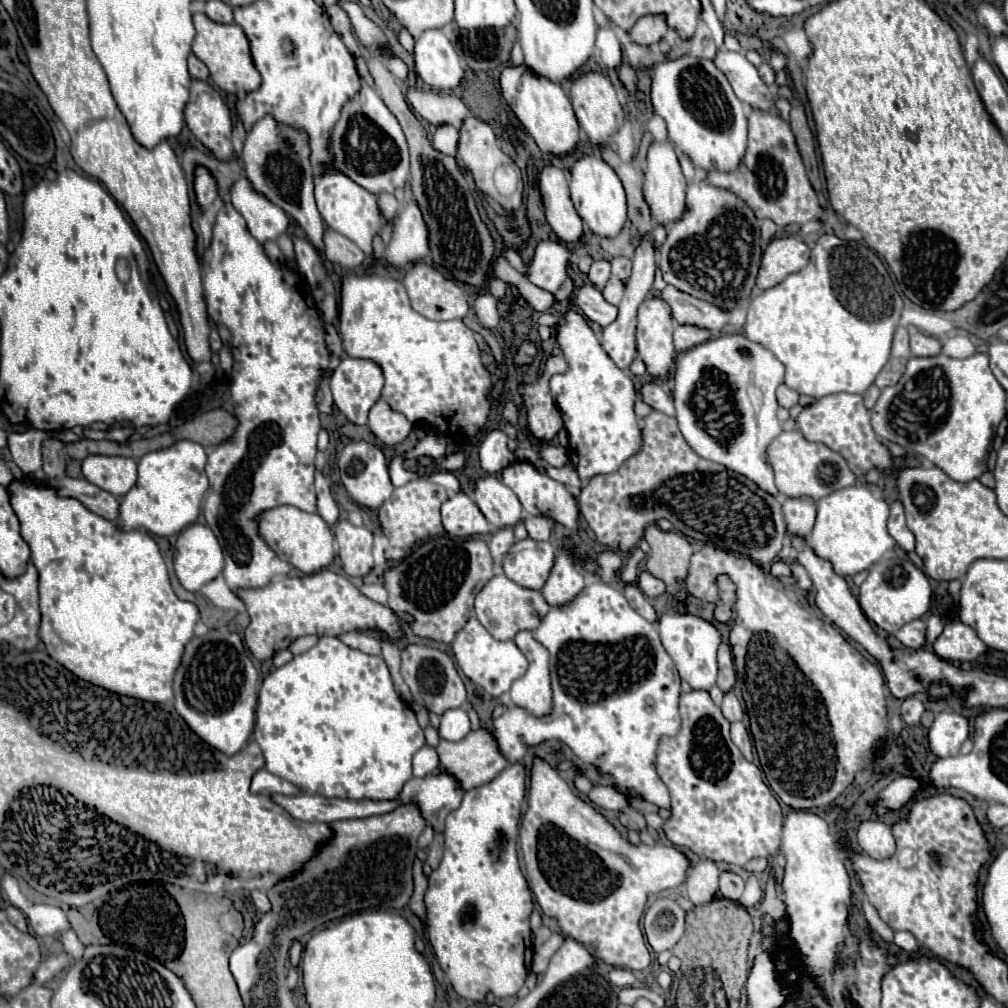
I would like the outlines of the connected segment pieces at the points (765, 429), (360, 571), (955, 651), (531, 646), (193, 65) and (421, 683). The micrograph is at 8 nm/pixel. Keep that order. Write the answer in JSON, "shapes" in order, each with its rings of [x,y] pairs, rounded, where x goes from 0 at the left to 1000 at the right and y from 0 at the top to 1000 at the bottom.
{"shapes":[[[[715,332],[711,336],[703,336],[670,358],[670,392],[668,400],[672,406],[674,426],[682,438],[682,441],[707,459],[721,461],[721,465],[735,469],[749,477],[757,487],[765,491],[773,491],[767,479],[767,465],[761,455],[763,439],[775,430],[775,420],[771,416],[771,396],[769,386],[777,380],[779,364],[777,360],[757,342],[743,338],[739,332]]],[[[346,517],[332,521],[338,563],[348,572],[360,572],[370,563],[370,531],[364,523],[352,523]]],[[[949,616],[938,620],[936,628],[926,638],[926,646],[938,656],[967,656],[979,646],[979,642],[961,620]]],[[[515,626],[511,630],[511,640],[523,652],[523,668],[507,680],[507,697],[521,703],[529,711],[541,711],[549,703],[547,674],[545,674],[545,648],[529,632],[527,626]]],[[[191,53],[188,55],[188,72],[191,78],[197,78],[197,80],[205,80],[207,78],[207,70],[203,66],[201,61],[197,61]]],[[[404,640],[398,646],[398,668],[402,678],[408,684],[408,689],[414,697],[418,697],[424,705],[439,709],[445,703],[453,703],[461,697],[463,688],[461,688],[461,680],[451,664],[449,654],[438,646],[438,644],[430,644],[430,642],[422,642],[422,640]]]]}

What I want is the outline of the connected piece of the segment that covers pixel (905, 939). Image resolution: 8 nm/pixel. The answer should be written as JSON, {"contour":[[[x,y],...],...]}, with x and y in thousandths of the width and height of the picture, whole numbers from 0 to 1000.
{"contour":[[[890,924],[886,936],[888,936],[890,939],[894,939],[896,943],[900,943],[900,945],[908,945],[908,943],[910,943],[910,934],[908,934],[908,930],[906,930],[904,926],[900,926],[900,924]]]}

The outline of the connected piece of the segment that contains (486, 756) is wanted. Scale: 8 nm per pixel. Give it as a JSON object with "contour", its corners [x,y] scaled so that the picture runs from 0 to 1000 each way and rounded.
{"contour":[[[481,723],[467,725],[461,733],[453,735],[453,737],[445,737],[441,733],[437,733],[436,739],[434,739],[434,749],[436,749],[436,763],[439,763],[447,771],[451,771],[459,785],[485,777],[505,759],[503,753],[495,747],[491,733],[487,731],[487,725],[481,725]]]}

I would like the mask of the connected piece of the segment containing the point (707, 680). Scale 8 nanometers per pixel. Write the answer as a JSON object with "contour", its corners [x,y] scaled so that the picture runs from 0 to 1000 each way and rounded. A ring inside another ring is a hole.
{"contour":[[[666,606],[654,614],[654,630],[660,646],[670,656],[676,674],[682,676],[688,684],[703,686],[711,674],[711,642],[715,638],[715,628],[695,612]],[[686,628],[688,628],[688,638],[686,638]],[[689,632],[695,632],[695,636],[691,636]]]}

